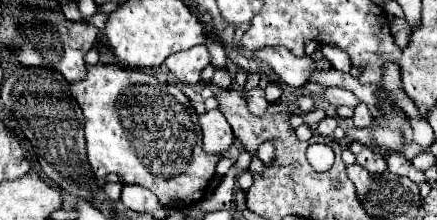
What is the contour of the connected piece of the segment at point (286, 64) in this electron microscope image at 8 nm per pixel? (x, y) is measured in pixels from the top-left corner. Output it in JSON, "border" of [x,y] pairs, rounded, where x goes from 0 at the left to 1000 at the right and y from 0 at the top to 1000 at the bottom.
{"border":[[[652,214],[593,223],[593,232],[579,241],[579,259],[593,268],[593,277],[602,277],[602,286],[611,286],[661,395],[675,395],[675,405],[698,395],[712,368],[712,332],[762,314],[762,295],[748,268],[735,268],[725,286],[707,250],[675,259]]]}

